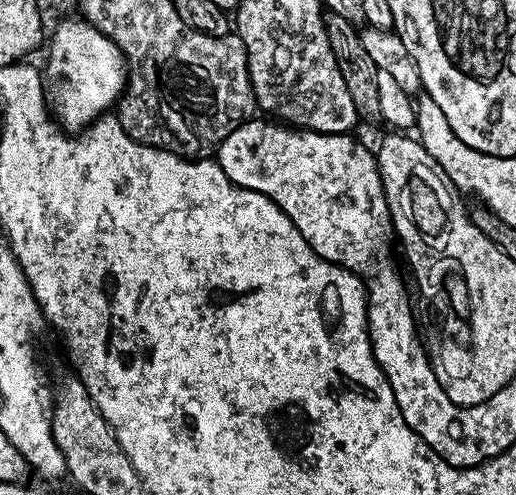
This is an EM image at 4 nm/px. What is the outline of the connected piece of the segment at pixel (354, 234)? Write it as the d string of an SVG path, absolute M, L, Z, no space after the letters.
M268 120L269 122L257 121L242 122L239 128L235 128L231 132L231 136L224 138L215 151L215 161L221 165L223 172L227 172L227 176L237 186L267 195L293 221L295 228L299 228L303 240L307 240L307 244L318 256L326 258L329 262L334 262L336 266L341 266L345 270L350 270L352 274L356 274L363 279L363 285L367 291L369 340L373 346L381 346L381 350L389 350L389 346L393 346L393 350L397 350L397 294L403 293L407 286L405 282L401 282L400 272L393 267L393 262L389 259L389 238L391 240L394 237L394 229L392 216L389 214L389 200L385 197L385 185L381 179L381 174L377 170L376 153L372 149L369 151L363 143L356 142L351 136L352 133L349 132L343 134L320 134L314 130L304 128L290 128L288 125L278 124L273 120Z

